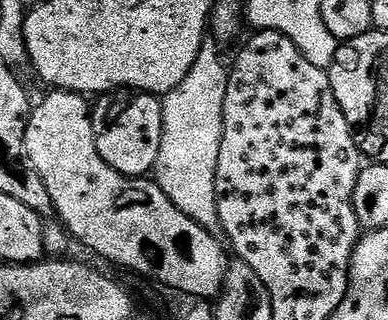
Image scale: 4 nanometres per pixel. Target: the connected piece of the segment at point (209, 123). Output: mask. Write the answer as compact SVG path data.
M215 41L204 42L201 53L197 53L197 61L193 61L193 69L189 69L189 77L177 85L167 95L162 96L163 104L163 136L161 137L161 153L157 153L153 181L193 221L201 224L206 231L215 233L219 226L219 198L217 197L217 157L221 153L221 133L223 132L223 114L225 113L225 93L229 67L223 64L219 56L220 44Z

